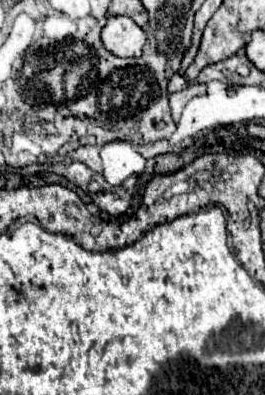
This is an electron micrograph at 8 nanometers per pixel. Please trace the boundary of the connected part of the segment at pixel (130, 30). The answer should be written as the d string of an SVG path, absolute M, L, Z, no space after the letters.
M109 16L105 28L101 30L101 40L103 46L119 58L139 58L147 38L143 28L139 28L131 18Z

